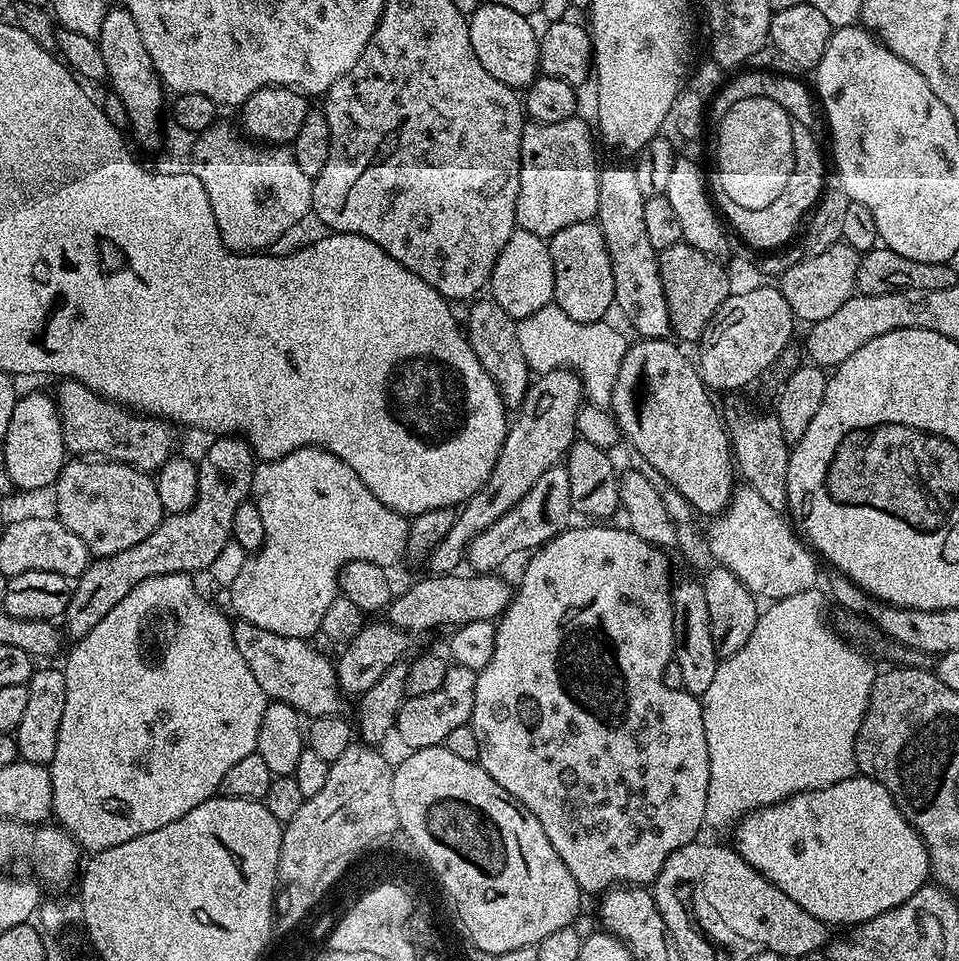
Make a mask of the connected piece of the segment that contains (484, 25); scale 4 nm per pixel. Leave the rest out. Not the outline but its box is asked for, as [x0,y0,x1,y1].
[468,2,540,90]

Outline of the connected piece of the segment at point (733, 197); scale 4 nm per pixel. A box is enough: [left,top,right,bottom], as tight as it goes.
[716,94,794,210]

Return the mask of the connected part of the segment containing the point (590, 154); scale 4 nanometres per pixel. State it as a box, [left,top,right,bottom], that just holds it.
[516,115,600,238]

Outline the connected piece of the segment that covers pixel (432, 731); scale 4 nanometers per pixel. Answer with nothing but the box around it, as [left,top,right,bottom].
[395,663,476,749]

